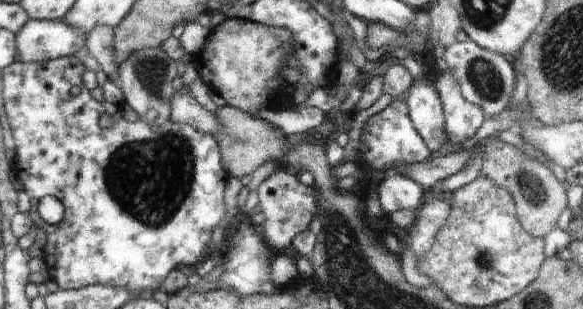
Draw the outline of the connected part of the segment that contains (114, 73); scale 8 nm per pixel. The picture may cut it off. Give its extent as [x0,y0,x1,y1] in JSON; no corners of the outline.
[85,26,120,85]

